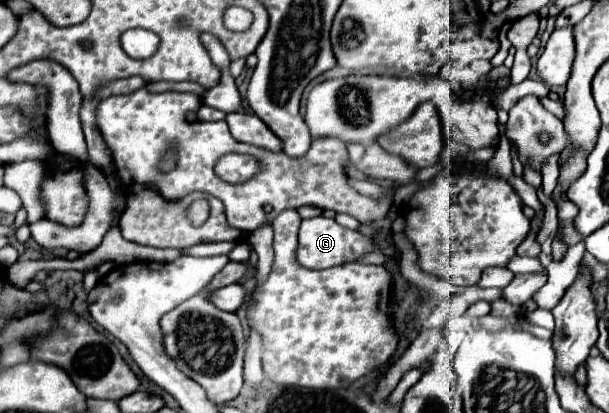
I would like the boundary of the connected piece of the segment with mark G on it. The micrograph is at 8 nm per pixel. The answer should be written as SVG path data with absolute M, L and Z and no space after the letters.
M317 216L317 218L309 218L309 220L301 222L297 260L305 268L319 270L319 268L331 268L331 266L355 262L355 260L359 260L361 256L365 256L373 250L375 250L373 238L369 238L367 234L363 234L359 230L349 230L349 228L341 226L333 218Z

